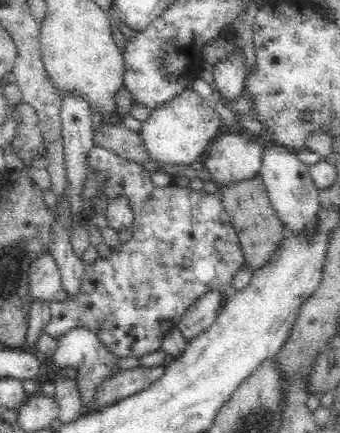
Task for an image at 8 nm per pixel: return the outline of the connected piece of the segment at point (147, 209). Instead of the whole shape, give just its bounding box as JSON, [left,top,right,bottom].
[43,146,244,357]

